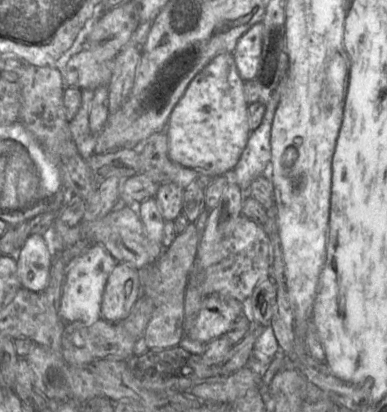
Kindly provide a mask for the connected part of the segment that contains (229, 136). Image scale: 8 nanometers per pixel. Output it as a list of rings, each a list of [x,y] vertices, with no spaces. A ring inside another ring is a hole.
[[[233,53],[215,56],[191,80],[171,111],[165,129],[172,161],[208,175],[231,173],[251,132],[243,83]]]

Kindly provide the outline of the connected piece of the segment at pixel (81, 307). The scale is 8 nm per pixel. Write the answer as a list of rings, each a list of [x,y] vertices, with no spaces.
[[[92,244],[82,255],[65,266],[59,316],[66,323],[82,322],[93,325],[101,318],[102,298],[107,279],[118,262],[100,244]]]

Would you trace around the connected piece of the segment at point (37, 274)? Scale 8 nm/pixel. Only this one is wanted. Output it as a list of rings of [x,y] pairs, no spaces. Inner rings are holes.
[[[30,235],[16,254],[17,276],[22,288],[44,292],[50,277],[52,255],[43,235]]]

